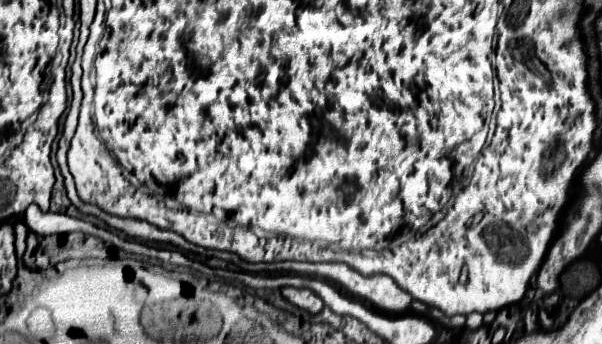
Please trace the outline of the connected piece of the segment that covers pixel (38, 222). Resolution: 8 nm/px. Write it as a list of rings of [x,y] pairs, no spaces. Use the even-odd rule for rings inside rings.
[[[31,204],[26,209],[26,225],[40,233],[40,235],[60,235],[60,233],[74,233],[74,231],[82,231],[82,233],[90,233],[94,237],[100,237],[120,249],[126,249],[130,251],[134,247],[134,241],[126,241],[126,239],[120,239],[116,237],[114,233],[110,231],[104,231],[104,229],[98,229],[82,219],[74,219],[74,217],[68,217],[64,213],[44,213],[40,207],[36,204]]]

